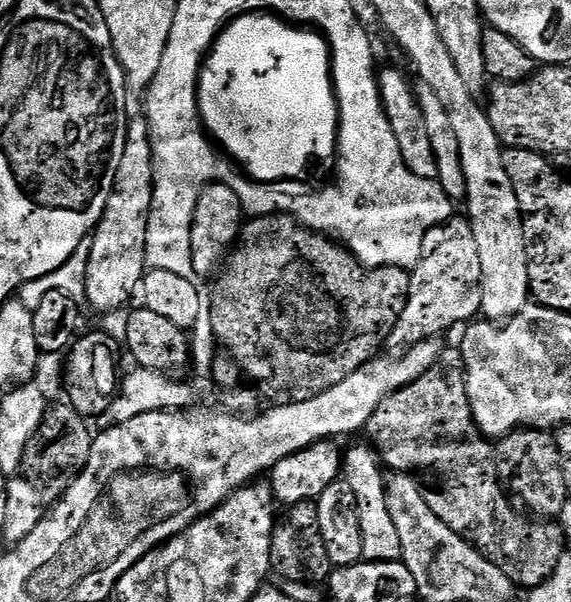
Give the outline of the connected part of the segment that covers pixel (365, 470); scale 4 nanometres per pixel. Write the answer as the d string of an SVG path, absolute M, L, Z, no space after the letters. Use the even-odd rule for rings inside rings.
M353 447L343 455L343 480L351 487L358 505L359 525L362 527L363 555L367 563L396 563L401 558L399 533L395 521L391 521L391 509L387 509L387 475L374 448Z

